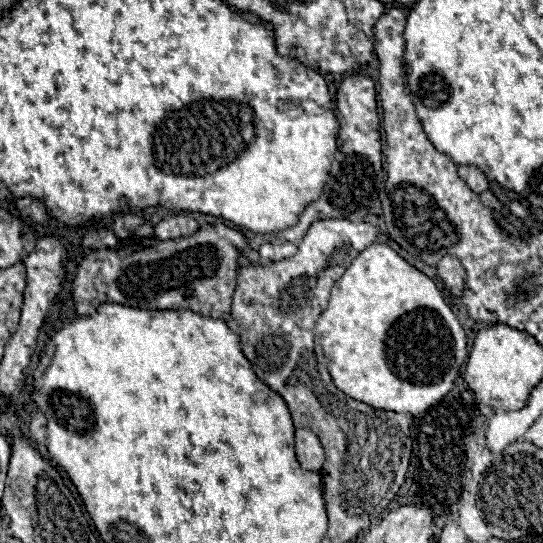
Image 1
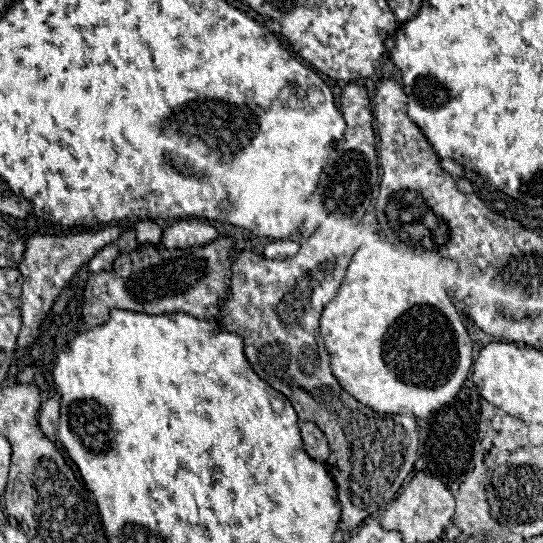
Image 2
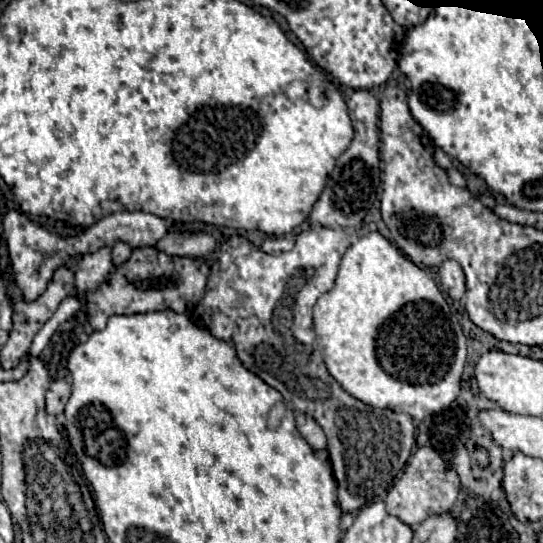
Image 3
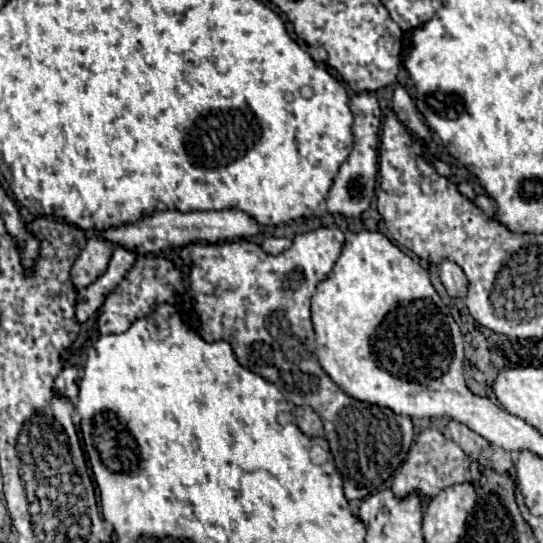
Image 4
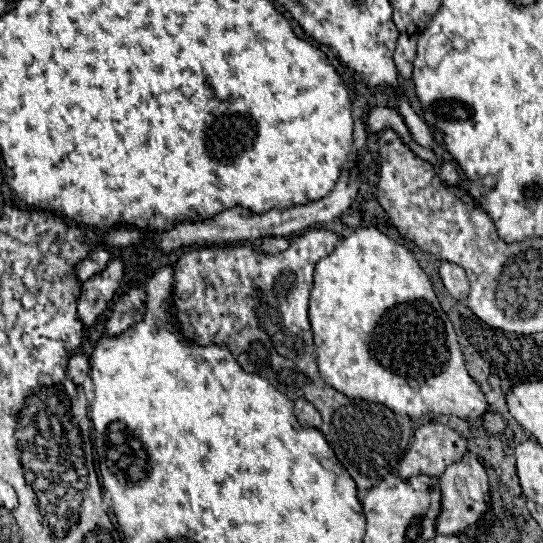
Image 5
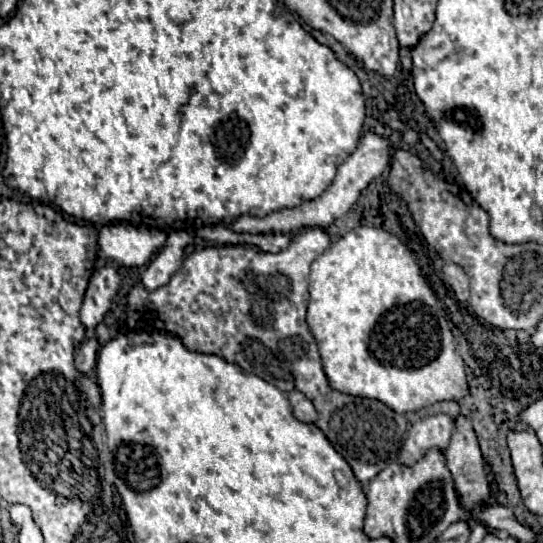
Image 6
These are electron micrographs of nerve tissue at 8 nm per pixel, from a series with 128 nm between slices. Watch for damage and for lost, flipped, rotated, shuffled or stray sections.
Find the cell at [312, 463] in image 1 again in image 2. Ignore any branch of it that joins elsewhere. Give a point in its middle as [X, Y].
[316, 441]

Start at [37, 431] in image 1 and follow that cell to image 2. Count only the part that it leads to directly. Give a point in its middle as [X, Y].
[49, 417]

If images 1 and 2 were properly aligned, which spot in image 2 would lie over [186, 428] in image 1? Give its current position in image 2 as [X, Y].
[191, 430]

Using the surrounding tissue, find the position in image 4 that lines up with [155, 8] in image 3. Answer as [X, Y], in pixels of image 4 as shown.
[155, 8]

